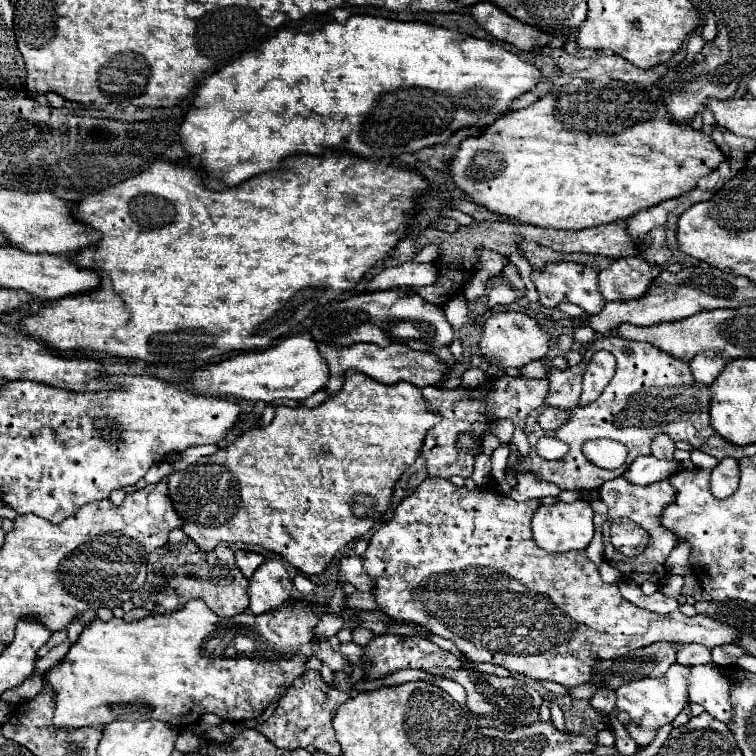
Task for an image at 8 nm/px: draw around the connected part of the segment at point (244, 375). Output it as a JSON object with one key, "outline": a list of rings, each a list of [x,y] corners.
{"outline":[[[298,333],[292,337],[282,339],[278,345],[260,351],[250,351],[244,355],[236,355],[224,359],[216,365],[204,367],[196,371],[190,385],[192,389],[206,391],[204,395],[218,395],[218,397],[236,397],[244,401],[264,401],[272,403],[276,399],[296,399],[304,401],[312,393],[322,391],[328,383],[328,365],[318,353],[318,345],[310,333]]]}

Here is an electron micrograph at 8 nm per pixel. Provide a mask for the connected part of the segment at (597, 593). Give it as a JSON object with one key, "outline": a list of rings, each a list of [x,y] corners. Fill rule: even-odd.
{"outline":[[[426,477],[420,487],[406,497],[394,511],[394,519],[388,523],[382,523],[380,529],[372,535],[370,539],[370,547],[364,553],[364,569],[370,577],[374,577],[376,585],[374,585],[374,593],[378,597],[378,607],[382,613],[386,613],[388,617],[392,617],[394,621],[404,621],[404,623],[416,623],[426,627],[428,631],[450,639],[470,661],[474,663],[494,663],[500,665],[512,673],[522,673],[530,679],[548,679],[548,681],[556,681],[564,687],[576,687],[582,685],[586,681],[592,679],[592,667],[596,661],[604,661],[604,659],[618,659],[622,655],[626,655],[628,651],[652,645],[656,641],[674,641],[674,643],[700,643],[706,645],[710,649],[714,647],[722,647],[722,645],[732,645],[738,641],[738,633],[734,627],[720,623],[716,619],[710,619],[706,615],[694,615],[694,617],[686,617],[680,611],[668,613],[668,615],[658,615],[646,609],[640,609],[636,605],[632,605],[630,601],[626,601],[620,591],[618,585],[610,585],[604,583],[600,579],[598,567],[586,557],[586,551],[566,551],[566,553],[548,553],[544,549],[540,549],[534,539],[532,539],[532,517],[536,513],[536,509],[540,507],[538,499],[530,499],[524,503],[518,503],[506,495],[494,493],[494,491],[486,491],[486,489],[474,489],[468,491],[466,487],[458,489],[454,487],[450,481],[440,479],[440,477]]]}

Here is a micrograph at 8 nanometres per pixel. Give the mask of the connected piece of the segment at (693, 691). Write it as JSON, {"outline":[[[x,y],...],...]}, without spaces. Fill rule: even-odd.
{"outline":[[[716,663],[692,667],[688,677],[688,697],[700,703],[712,717],[728,723],[732,719],[732,705],[728,703],[728,675]]]}

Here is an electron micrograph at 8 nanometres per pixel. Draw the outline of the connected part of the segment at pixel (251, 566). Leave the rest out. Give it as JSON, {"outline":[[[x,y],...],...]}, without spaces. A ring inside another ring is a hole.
{"outline":[[[236,551],[236,565],[244,573],[246,579],[252,577],[252,573],[264,563],[264,555],[252,553],[252,551]]]}

